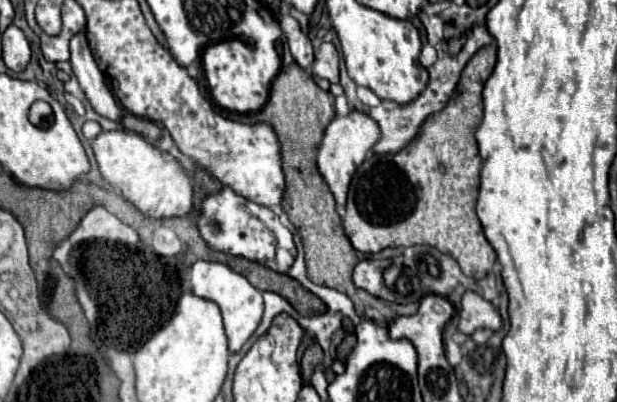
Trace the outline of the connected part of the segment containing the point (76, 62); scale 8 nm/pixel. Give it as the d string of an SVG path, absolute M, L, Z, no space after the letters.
M84 31L78 33L78 35L70 41L70 53L72 53L72 59L70 59L72 71L74 71L74 75L78 77L78 83L80 83L82 91L84 91L86 99L90 101L92 109L94 109L98 115L120 123L122 117L124 117L124 111L122 111L122 107L118 105L118 101L114 99L112 91L106 87L104 75L102 75L102 71L98 69L98 65L94 63L92 53L90 53L90 49L88 49L88 41L86 41Z

